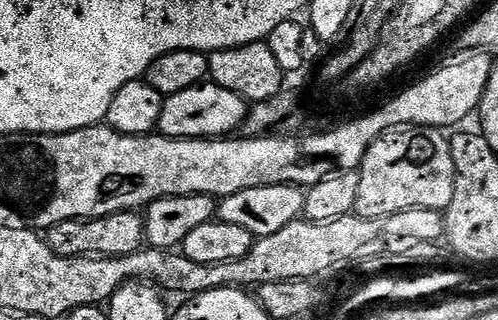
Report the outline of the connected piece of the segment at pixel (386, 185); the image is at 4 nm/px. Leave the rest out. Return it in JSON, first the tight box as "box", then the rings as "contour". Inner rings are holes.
{"box":[354,127,454,219],"contour":[[[400,127],[387,131],[368,149],[358,171],[360,193],[354,211],[365,219],[383,219],[401,211],[432,209],[445,212],[454,192],[454,162],[445,130]]]}

